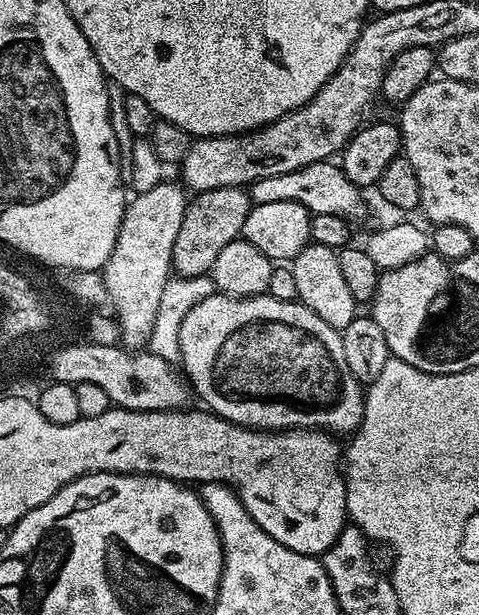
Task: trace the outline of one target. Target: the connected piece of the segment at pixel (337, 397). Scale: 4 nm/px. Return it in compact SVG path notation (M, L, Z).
M215 293L208 296L204 301L192 305L192 309L188 309L188 317L184 317L184 325L180 325L180 367L192 388L193 394L197 398L199 395L206 402L203 404L209 410L222 419L227 419L230 423L235 423L241 427L253 427L256 431L313 429L327 433L339 433L338 431L353 433L362 424L362 414L366 404L364 387L352 375L352 370L348 367L347 358L344 357L344 341L341 334L336 329L332 329L332 325L328 325L328 321L320 321L320 317L316 317L316 313L312 313L312 309L308 309L303 303L297 301L293 303L280 301L269 293L244 297L243 299Z

